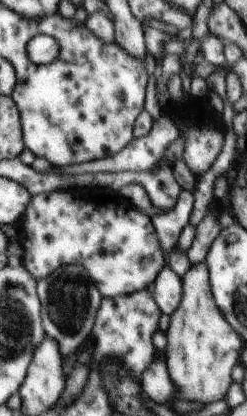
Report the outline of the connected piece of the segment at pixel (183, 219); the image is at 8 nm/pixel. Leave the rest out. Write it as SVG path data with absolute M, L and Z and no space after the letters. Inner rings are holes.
M182 190L176 206L171 211L152 216L152 224L157 232L165 259L166 253L177 245L181 231L189 223L193 200L193 192Z

